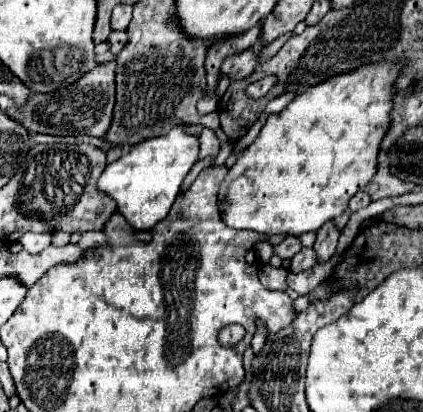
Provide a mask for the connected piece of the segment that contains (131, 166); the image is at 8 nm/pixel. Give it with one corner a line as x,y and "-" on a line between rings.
179,123
167,135
145,139
133,145
123,157
107,165
99,177
99,189
117,201
119,213
137,231
147,231
167,217
181,183
199,159
199,137
187,133
187,123

